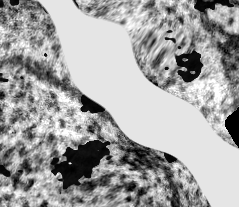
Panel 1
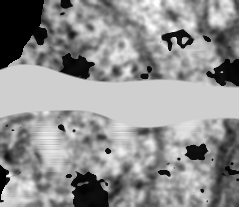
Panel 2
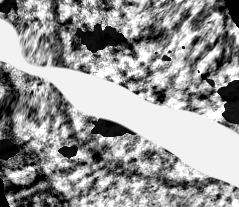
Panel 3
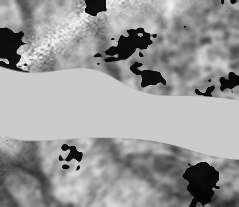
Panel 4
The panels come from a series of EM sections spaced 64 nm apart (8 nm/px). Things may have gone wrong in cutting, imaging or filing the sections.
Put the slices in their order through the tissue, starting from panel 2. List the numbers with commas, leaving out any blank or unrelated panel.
2, 1, 4, 3

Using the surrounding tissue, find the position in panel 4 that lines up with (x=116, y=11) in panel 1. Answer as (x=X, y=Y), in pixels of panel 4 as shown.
(x=81, y=51)

